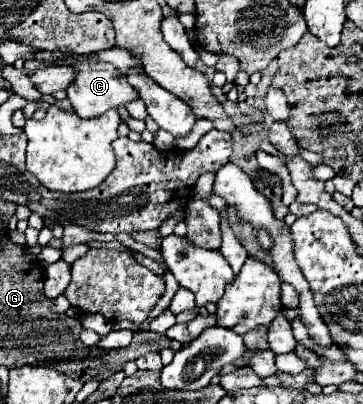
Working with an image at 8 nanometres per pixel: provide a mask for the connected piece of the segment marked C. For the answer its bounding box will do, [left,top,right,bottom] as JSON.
[66,55,138,119]

